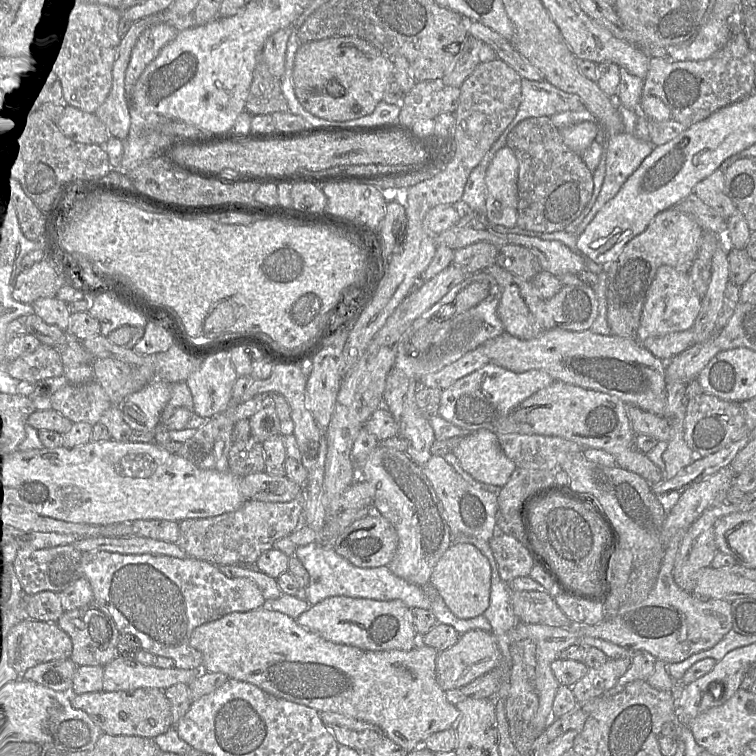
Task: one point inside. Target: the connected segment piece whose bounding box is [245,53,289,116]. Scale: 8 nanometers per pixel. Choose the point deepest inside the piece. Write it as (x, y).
(265, 96)

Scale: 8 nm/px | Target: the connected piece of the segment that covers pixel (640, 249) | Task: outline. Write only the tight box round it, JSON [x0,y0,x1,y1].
[606,207,704,339]

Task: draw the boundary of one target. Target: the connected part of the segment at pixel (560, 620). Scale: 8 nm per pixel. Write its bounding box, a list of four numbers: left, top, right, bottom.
[511,591,572,626]

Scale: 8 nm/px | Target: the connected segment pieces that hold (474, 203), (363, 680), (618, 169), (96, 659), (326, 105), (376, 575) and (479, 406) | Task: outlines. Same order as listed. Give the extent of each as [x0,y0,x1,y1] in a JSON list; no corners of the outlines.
[[461,128,509,216],[190,601,460,752],[573,126,654,237],[55,602,120,666],[295,36,392,122],[294,542,431,610],[439,362,554,433]]

